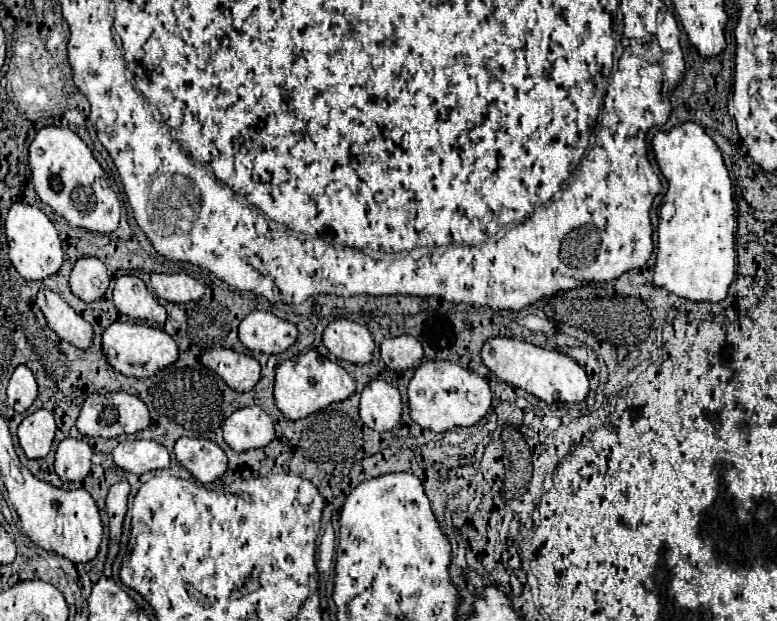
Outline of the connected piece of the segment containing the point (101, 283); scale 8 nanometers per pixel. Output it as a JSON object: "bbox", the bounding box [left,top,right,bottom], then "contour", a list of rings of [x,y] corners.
{"bbox":[69,258,109,302],"contour":[[[79,258],[71,270],[69,286],[71,292],[83,302],[99,300],[109,286],[105,264],[99,258]]]}

